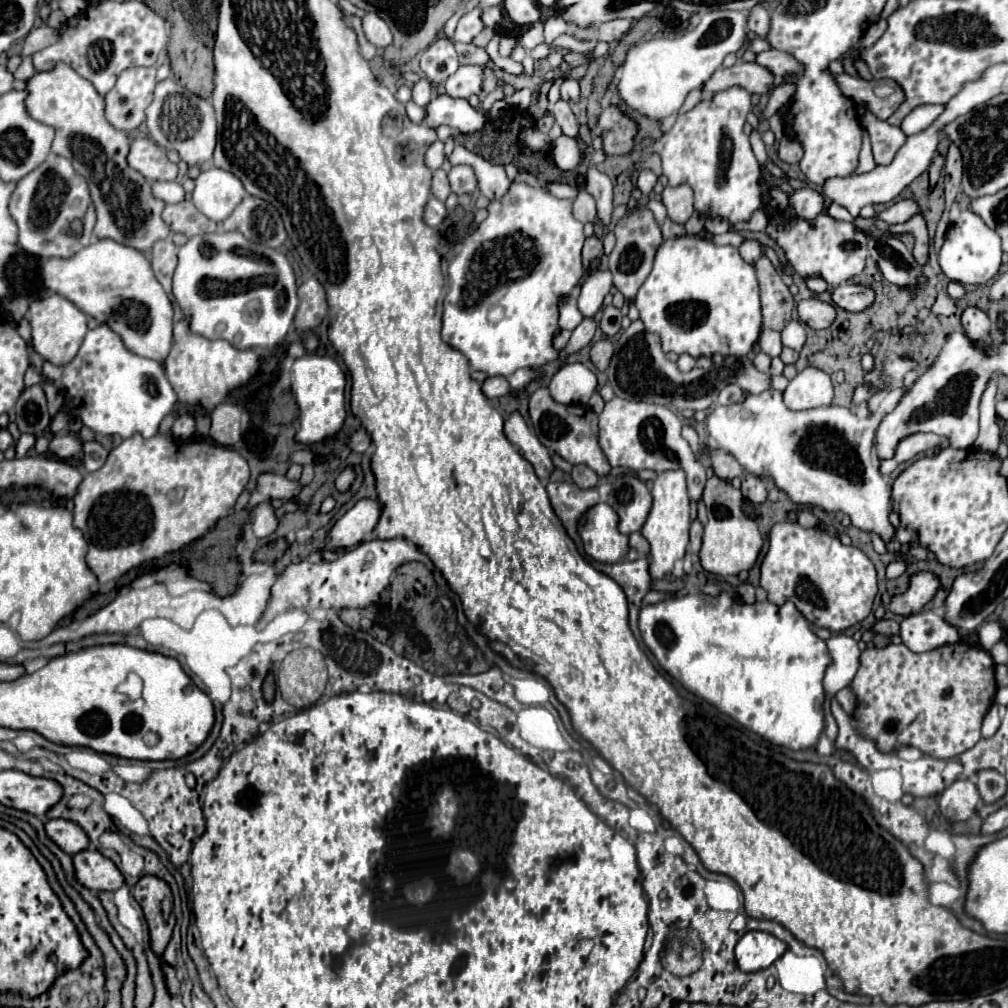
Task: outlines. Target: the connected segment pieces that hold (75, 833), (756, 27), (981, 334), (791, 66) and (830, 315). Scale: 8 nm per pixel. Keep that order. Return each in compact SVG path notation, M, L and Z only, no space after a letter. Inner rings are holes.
M48 819L44 829L46 835L68 855L74 855L88 847L88 837L84 831L68 819Z
M756 5L756 9L750 9L748 13L748 29L754 31L758 37L764 37L770 29L770 13L762 7Z
M968 307L964 313L962 313L962 325L964 325L964 331L970 339L976 339L976 341L984 341L986 335L988 335L988 329L990 329L990 319L986 313L982 313L980 309L976 307Z
M776 49L756 53L756 63L766 67L772 75L776 75L776 81L780 81L788 73L800 71L800 63L792 55L788 55L784 51L776 51Z
M814 297L800 301L796 305L796 311L798 311L800 321L806 323L808 327L812 327L812 329L826 329L836 317L836 311L834 311L832 305L822 303Z

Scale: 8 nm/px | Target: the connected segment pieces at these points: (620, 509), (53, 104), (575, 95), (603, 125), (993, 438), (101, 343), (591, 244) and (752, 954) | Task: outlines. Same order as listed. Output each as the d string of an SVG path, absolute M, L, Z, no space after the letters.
M626 473L614 481L612 493L608 495L608 505L616 511L620 519L620 533L628 535L642 529L652 507L652 495L636 475Z
M58 63L52 71L36 73L28 79L26 109L34 119L56 129L52 151L68 157L72 167L88 181L90 197L96 209L94 235L98 239L112 239L142 253L150 253L156 241L170 237L172 229L168 229L162 219L166 203L154 197L144 175L136 173L128 165L126 157L132 139L106 121L104 97L96 93L88 79L80 77L64 63Z
M564 79L562 85L560 85L560 95L564 101L572 101L576 103L580 99L580 87L578 87L578 81L574 79Z
M606 107L596 127L592 129L594 137L602 137L602 149L610 155L628 155L632 151L632 139L636 133L636 123L622 115L616 107Z
M992 381L988 385L988 389L982 395L980 401L980 435L976 439L976 447L988 453L996 453L998 445L1000 445L1000 429L996 425L996 381Z
M108 325L90 329L78 355L70 363L54 365L44 361L42 375L66 389L80 421L100 435L120 435L128 439L140 433L142 437L152 437L158 433L162 419L172 413L176 405L176 393L164 375L162 363L132 353Z
M590 237L586 239L584 243L584 249L582 249L582 259L584 259L584 267L586 269L594 269L594 265L598 263L602 255L602 241L596 239L596 237Z
M748 931L736 945L736 963L742 971L754 973L770 967L778 957L784 955L786 943L764 931Z

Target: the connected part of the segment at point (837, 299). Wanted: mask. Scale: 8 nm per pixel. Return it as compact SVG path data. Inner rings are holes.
M840 285L832 289L832 301L834 305L846 309L846 311L864 311L874 299L872 289L862 285Z

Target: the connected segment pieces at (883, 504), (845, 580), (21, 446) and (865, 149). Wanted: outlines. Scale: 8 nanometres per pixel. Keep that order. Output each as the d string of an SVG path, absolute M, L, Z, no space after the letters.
M766 389L760 395L746 395L744 401L738 401L734 405L718 405L704 423L708 435L718 443L720 449L734 455L748 473L772 481L794 503L808 503L818 505L824 511L846 513L852 519L852 525L868 533L878 533L884 543L888 543L894 537L894 527L888 521L890 487L878 469L878 459L872 447L880 419L896 407L902 393L902 389L888 389L876 395L876 407L870 409L872 415L860 419L850 409L838 405L790 411L782 401L782 391Z
M790 521L776 523L770 531L770 547L760 565L760 585L766 589L770 603L784 605L786 601L792 601L806 621L830 631L842 631L866 619L878 593L877 572L864 551L852 545L842 545L836 537L828 535L820 527L804 529Z
M24 433L24 435L20 437L20 441L16 443L16 457L24 457L24 455L26 455L26 451L36 443L36 439L36 436Z
M864 133L864 139L862 139L862 151L860 151L860 169L856 169L856 173L866 173L866 171L872 171L876 167L876 161L872 157L872 151L870 151L870 139L868 139L868 133Z

